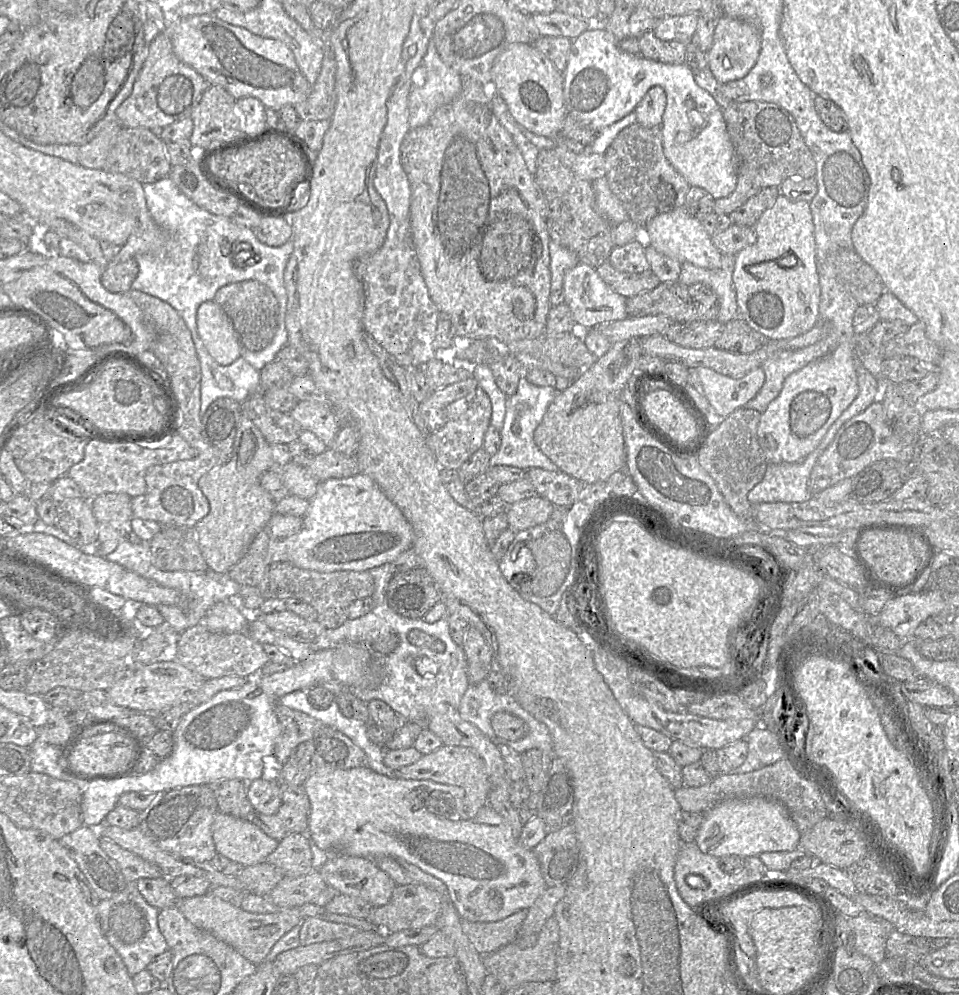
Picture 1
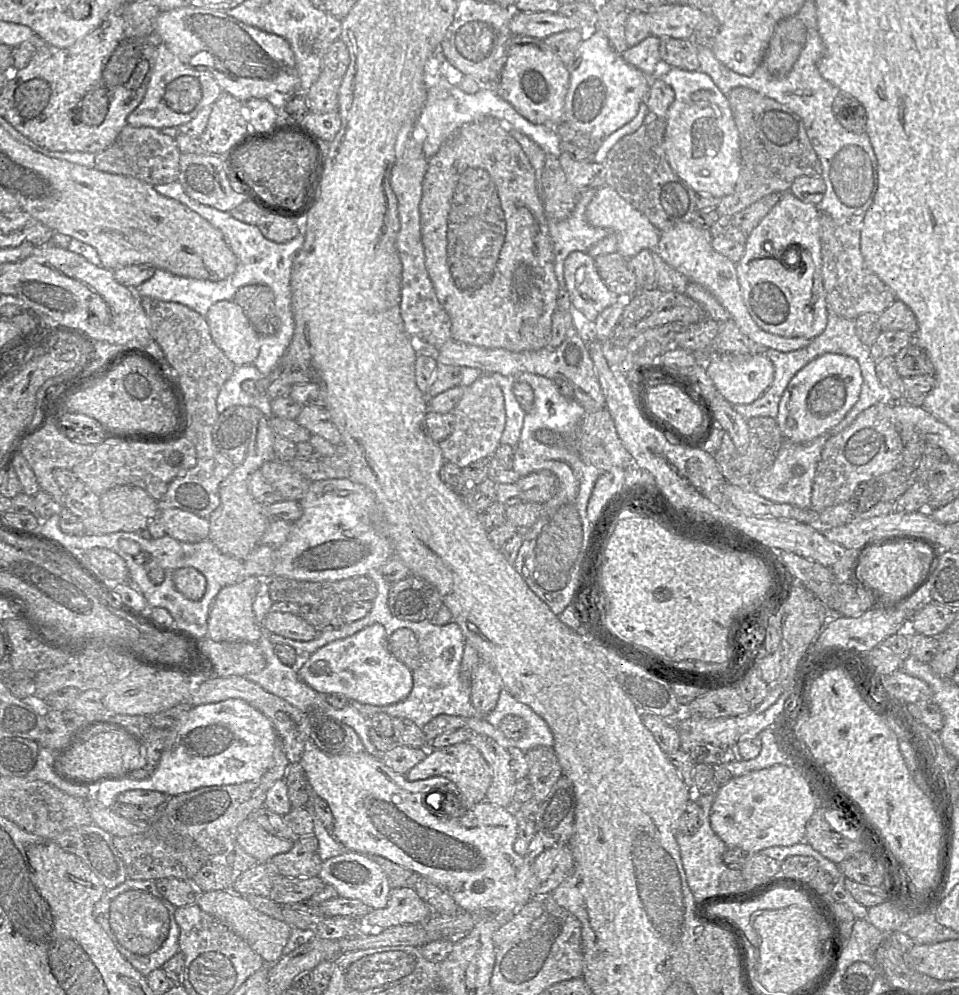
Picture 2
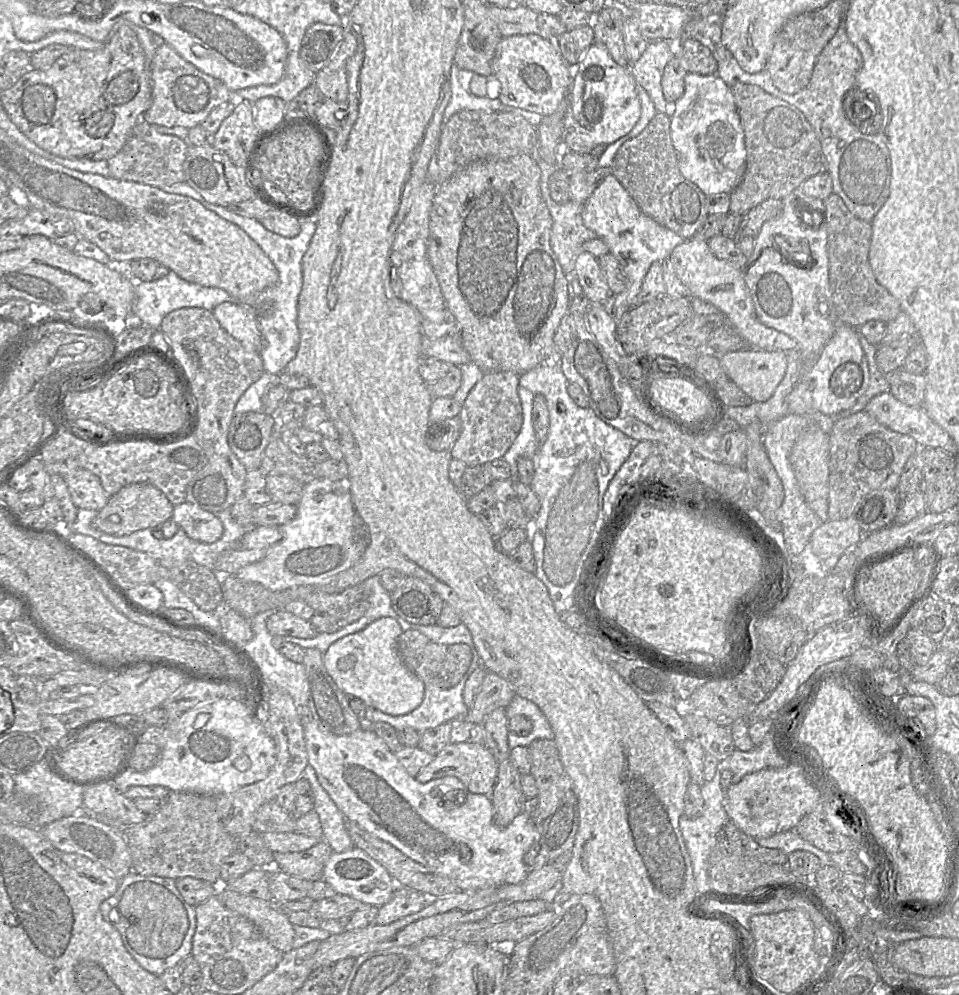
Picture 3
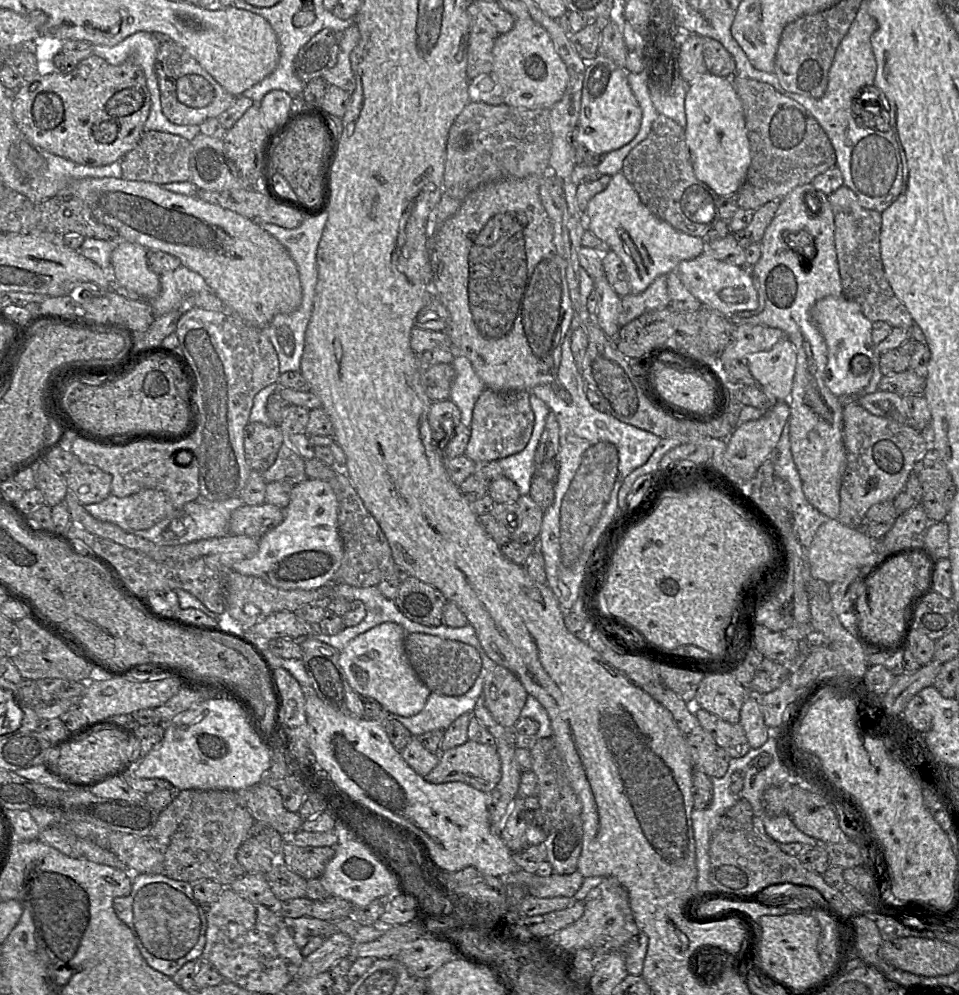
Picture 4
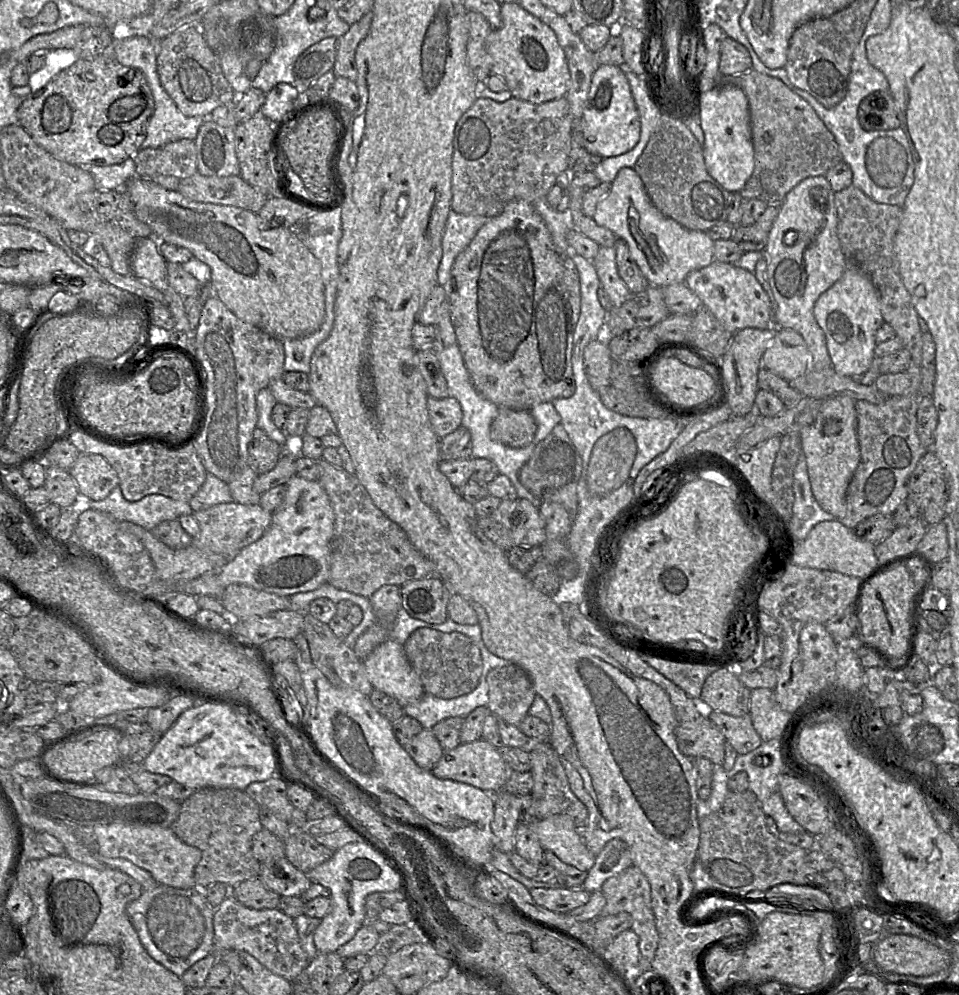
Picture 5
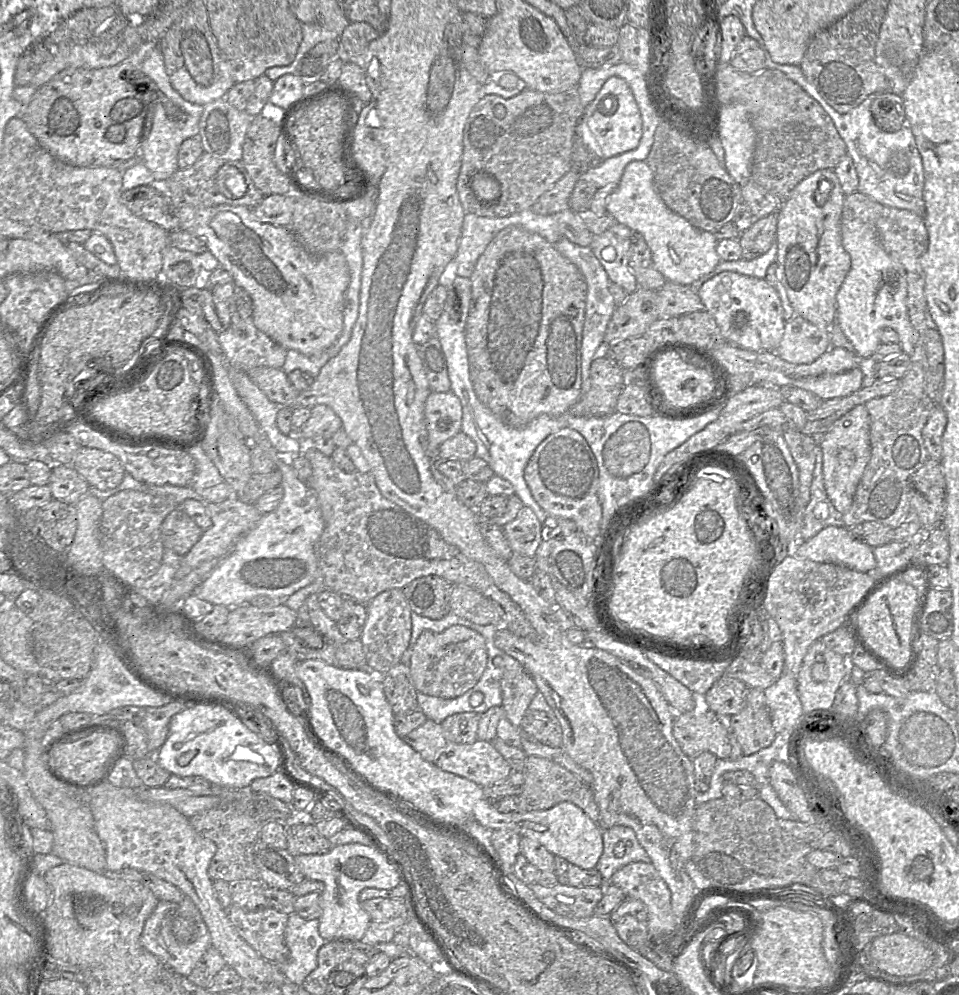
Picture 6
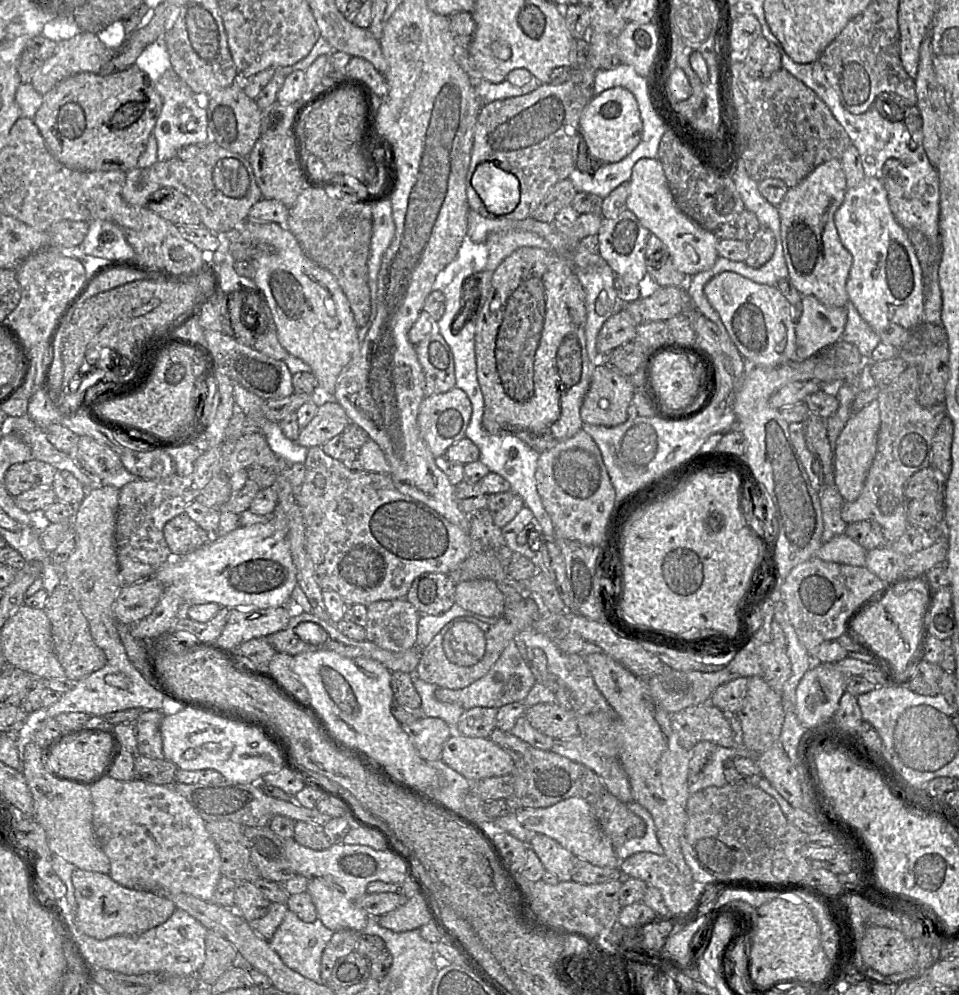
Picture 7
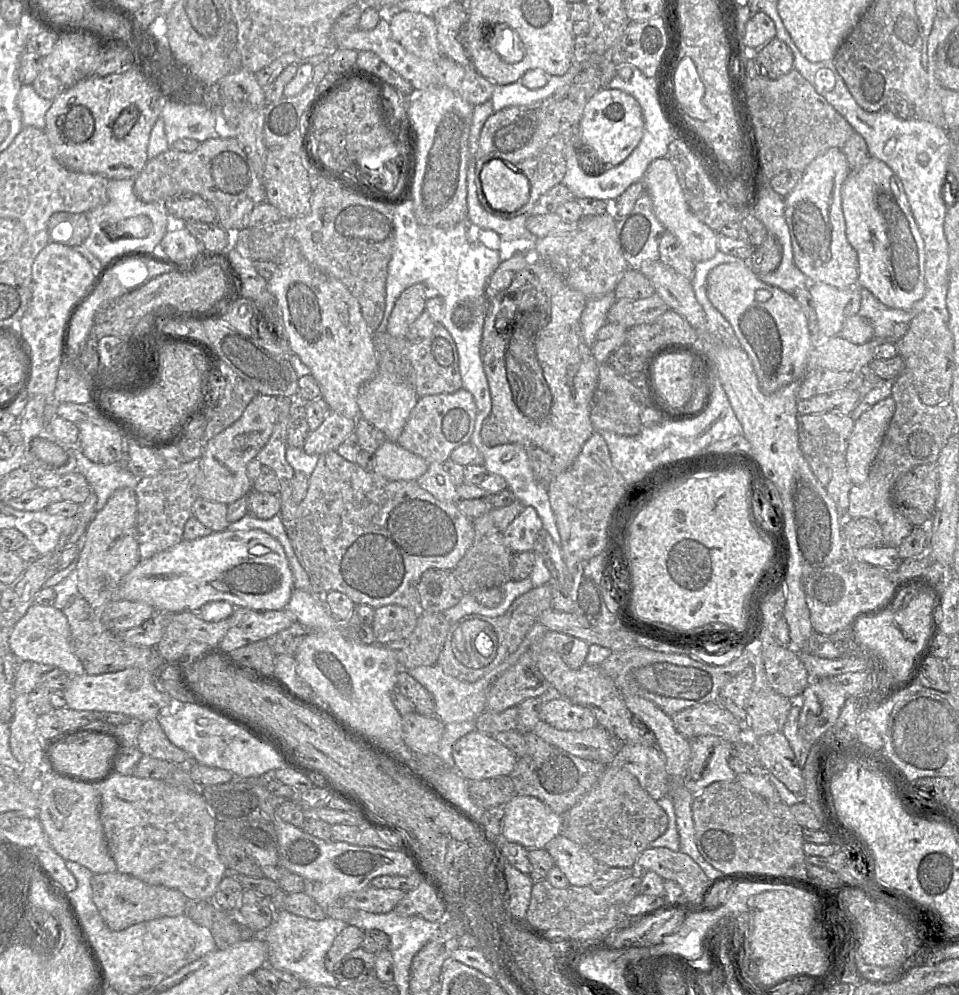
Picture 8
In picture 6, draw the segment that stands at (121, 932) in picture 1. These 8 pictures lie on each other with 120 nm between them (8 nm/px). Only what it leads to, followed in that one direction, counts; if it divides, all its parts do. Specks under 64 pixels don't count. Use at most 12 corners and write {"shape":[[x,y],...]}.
{"shape":[[159,900],[140,944],[186,977],[212,946],[195,903]]}

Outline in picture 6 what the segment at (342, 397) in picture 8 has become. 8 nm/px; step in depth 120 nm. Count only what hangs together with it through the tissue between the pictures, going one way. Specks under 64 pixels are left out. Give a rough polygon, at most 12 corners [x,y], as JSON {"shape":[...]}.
{"shape":[[176,203],[251,297],[257,329],[320,354],[343,329],[349,267],[252,208]]}

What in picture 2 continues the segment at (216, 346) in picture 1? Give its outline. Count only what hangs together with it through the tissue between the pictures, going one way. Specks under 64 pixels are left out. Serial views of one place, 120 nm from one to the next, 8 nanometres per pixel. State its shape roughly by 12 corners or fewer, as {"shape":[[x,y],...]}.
{"shape":[[234,301],[205,319],[212,340],[236,366],[252,364],[260,337]]}

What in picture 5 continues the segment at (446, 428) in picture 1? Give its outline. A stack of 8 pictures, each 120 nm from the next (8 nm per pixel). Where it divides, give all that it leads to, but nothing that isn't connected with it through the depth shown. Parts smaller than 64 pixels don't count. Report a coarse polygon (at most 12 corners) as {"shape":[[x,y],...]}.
{"shape":[[498,407],[490,436],[521,448],[535,437],[530,410]]}

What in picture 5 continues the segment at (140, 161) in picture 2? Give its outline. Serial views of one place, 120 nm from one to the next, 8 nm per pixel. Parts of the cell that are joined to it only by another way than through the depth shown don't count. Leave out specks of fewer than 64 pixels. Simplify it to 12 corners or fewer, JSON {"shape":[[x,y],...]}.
{"shape":[[194,140],[141,149],[136,176],[197,172]]}

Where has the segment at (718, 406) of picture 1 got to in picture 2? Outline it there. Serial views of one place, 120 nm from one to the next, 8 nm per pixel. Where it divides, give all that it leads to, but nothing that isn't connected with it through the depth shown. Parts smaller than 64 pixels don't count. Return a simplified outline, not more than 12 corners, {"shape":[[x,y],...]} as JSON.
{"shape":[[762,353],[715,354],[706,373],[732,405],[750,404],[771,385]]}

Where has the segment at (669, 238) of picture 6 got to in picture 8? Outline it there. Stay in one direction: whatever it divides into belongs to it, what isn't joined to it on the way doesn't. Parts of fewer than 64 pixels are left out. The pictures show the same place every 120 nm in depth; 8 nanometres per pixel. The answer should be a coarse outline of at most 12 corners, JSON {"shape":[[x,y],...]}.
{"shape":[[673,164],[648,166],[654,213],[685,255],[707,261],[718,233],[691,211]]}

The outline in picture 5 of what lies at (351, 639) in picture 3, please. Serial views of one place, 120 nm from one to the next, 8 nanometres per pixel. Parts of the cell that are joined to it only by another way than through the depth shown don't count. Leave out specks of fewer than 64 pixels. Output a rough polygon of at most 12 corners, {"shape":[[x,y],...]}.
{"shape":[[391,638],[362,664],[373,688],[403,707],[425,694]]}

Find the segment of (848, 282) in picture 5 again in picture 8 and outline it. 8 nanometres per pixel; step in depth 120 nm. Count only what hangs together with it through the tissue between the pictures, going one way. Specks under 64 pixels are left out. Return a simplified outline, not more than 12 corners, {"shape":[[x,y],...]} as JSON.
{"shape":[[869,157],[841,195],[857,286],[887,307],[925,293],[900,179]]}

